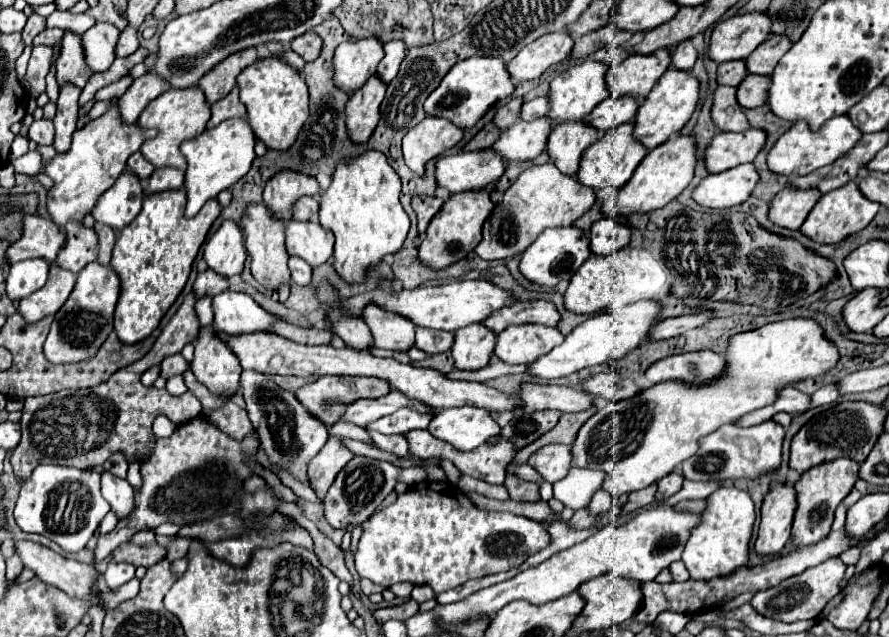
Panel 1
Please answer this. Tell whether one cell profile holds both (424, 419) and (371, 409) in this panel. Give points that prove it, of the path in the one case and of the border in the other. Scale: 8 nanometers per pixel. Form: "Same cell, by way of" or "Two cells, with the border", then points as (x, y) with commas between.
Two cells, with the border (364, 427), (369, 422), (374, 422), (383, 416), (394, 414), (401, 408), (410, 408), (415, 410), (415, 412), (434, 415)

